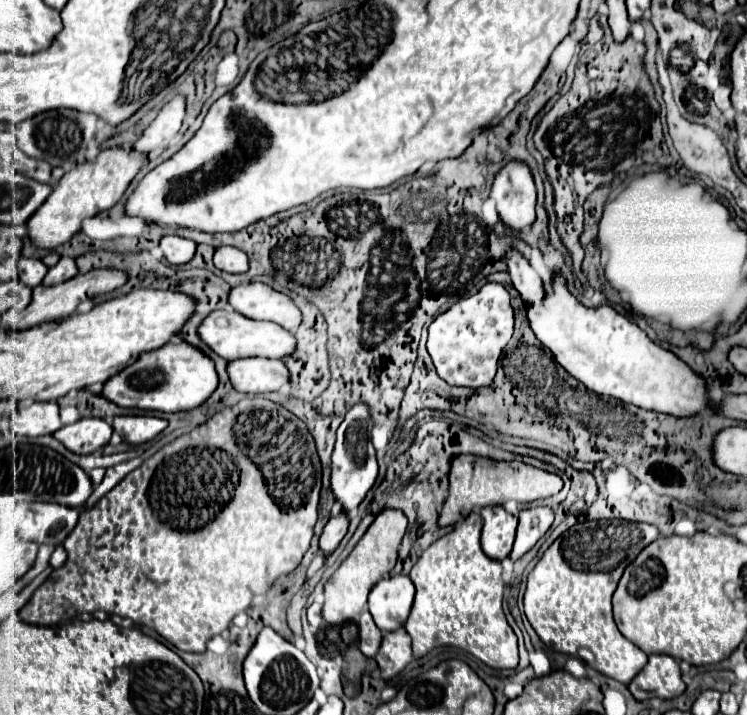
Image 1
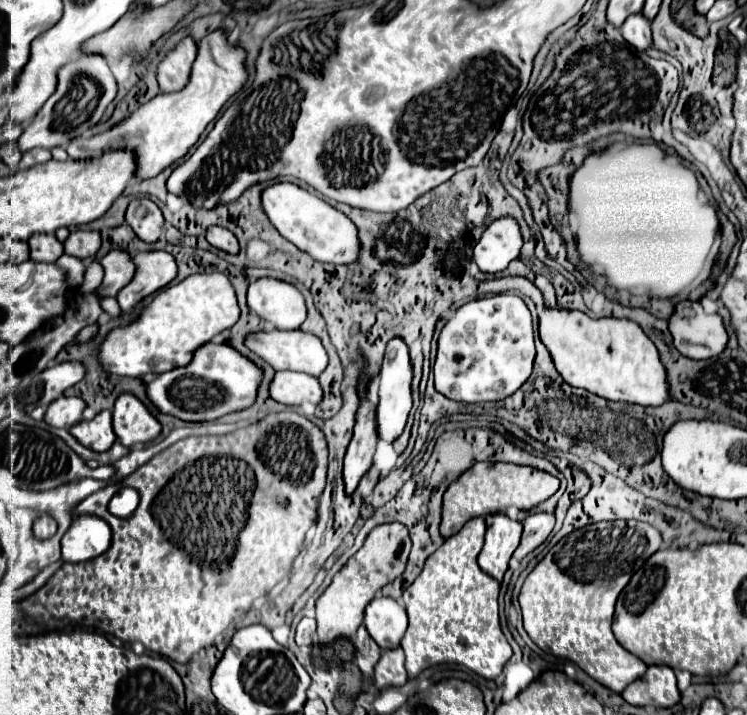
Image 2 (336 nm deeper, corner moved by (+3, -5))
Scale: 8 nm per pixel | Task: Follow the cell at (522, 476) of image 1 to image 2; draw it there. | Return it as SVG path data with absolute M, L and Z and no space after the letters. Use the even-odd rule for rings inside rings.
M475 463L445 491L439 531L447 539L455 535L469 519L485 517L491 513L503 513L509 505L527 511L549 499L557 489L559 489L559 479L541 469L511 465L511 463Z

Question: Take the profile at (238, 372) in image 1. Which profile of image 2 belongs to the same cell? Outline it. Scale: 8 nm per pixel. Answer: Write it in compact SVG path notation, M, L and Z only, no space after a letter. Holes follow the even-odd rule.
M277 371L269 391L283 405L301 405L303 401L317 405L323 399L323 389L315 377L293 371Z

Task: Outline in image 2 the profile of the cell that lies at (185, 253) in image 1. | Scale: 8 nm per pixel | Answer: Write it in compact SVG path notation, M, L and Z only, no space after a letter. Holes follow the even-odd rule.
M133 199L125 211L125 223L129 223L143 241L155 243L161 235L163 215L157 203L153 203L151 199Z

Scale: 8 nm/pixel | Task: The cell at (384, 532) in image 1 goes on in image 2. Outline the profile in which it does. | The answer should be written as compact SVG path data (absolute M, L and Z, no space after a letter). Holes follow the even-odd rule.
M385 523L375 527L365 545L343 565L339 575L335 575L333 583L323 591L317 599L317 639L319 643L331 643L339 637L355 637L355 631L363 623L363 611L375 593L387 585L389 581L397 579L407 565L407 557L411 551L409 531L401 523Z

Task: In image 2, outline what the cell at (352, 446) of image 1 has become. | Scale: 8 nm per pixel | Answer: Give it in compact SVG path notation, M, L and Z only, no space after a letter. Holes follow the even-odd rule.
M393 337L387 343L383 365L381 365L381 381L379 381L379 435L387 441L393 441L399 433L403 433L403 427L407 423L407 415L413 407L411 399L411 381L413 381L413 365L409 359L409 349L401 337Z

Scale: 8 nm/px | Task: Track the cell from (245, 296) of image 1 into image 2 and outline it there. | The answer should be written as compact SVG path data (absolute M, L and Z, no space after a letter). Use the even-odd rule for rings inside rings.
M263 277L249 285L249 307L277 329L299 329L307 317L305 299L291 283Z

